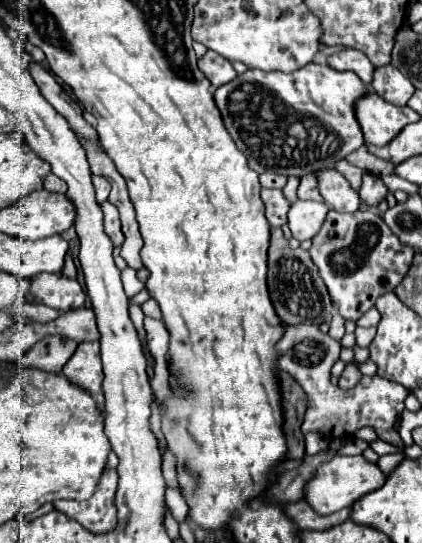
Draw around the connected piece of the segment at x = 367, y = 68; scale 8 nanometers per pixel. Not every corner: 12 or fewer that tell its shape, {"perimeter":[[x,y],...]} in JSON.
{"perimeter":[[342,49],[326,63],[336,71],[354,71],[366,85],[374,65],[358,49]]}

